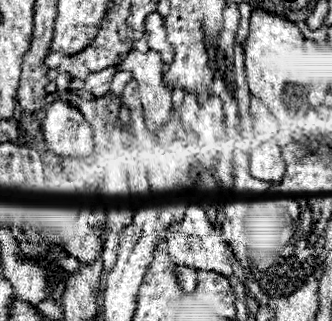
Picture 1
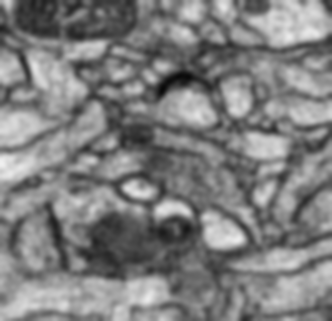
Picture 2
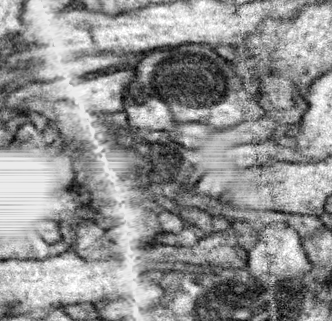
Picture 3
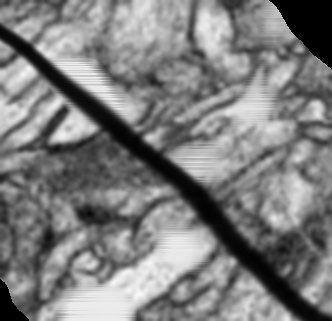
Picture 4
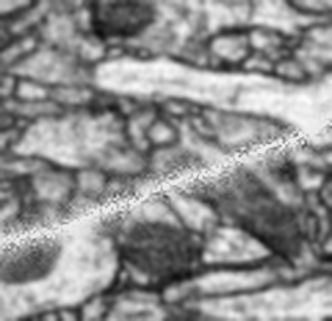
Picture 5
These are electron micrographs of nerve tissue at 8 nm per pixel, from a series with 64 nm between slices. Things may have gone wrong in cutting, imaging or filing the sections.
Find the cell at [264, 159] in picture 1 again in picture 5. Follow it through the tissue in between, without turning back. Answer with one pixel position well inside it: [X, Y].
[262, 39]

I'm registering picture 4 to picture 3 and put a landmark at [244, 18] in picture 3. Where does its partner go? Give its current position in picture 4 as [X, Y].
[97, 19]

